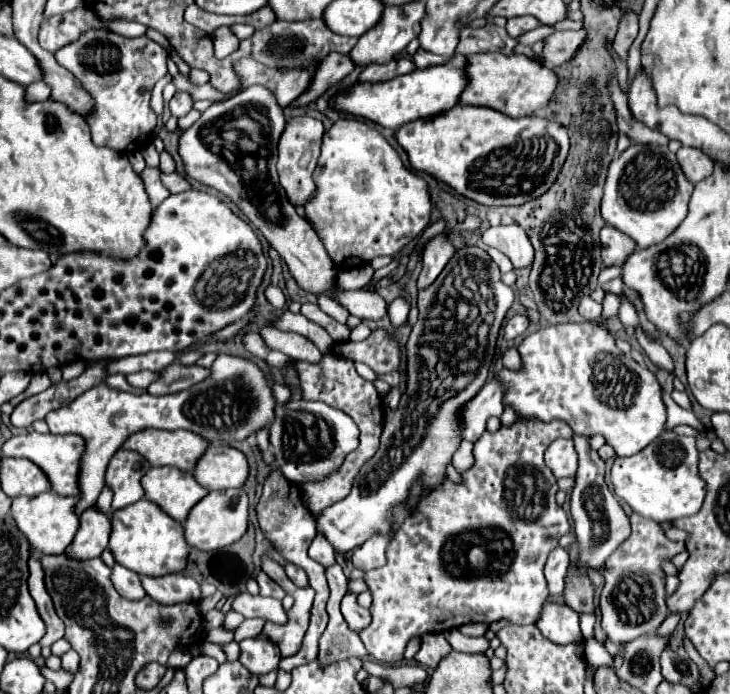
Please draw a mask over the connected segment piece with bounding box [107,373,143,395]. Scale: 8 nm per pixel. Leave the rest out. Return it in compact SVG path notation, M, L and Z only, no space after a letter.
M115 373L115 375L109 375L109 377L107 377L107 385L115 387L115 389L121 389L121 391L129 391L129 393L135 393L135 395L141 395L141 393L143 393L143 389L137 389L137 387L131 387L131 385L127 383L125 375L121 375L121 373Z

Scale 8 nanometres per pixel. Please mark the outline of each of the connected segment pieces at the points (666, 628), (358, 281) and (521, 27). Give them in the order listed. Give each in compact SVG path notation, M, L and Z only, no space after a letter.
M678 613L670 614L658 628L657 634L659 636L668 636L672 634L676 626L678 625L680 619L681 619L680 614Z
M369 265L365 267L355 267L355 269L345 269L345 271L339 271L339 285L343 289L361 289L363 285L367 285L371 281L371 275L373 275L373 269Z
M523 15L523 17L513 17L507 21L507 33L511 37L519 37L525 31L531 31L539 25L539 21L535 21L535 17L531 15Z

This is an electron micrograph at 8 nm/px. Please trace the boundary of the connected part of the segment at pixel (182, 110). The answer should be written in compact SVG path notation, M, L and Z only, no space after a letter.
M177 91L175 97L169 101L169 111L171 111L171 115L175 115L175 117L183 117L183 115L187 115L191 109L193 109L193 99L191 99L191 95L185 93L185 91Z

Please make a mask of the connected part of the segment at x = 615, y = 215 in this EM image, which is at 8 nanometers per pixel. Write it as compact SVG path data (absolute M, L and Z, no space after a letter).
M629 145L609 163L601 215L607 225L629 235L639 247L655 245L671 235L687 215L693 183L685 177L675 153L667 145Z

